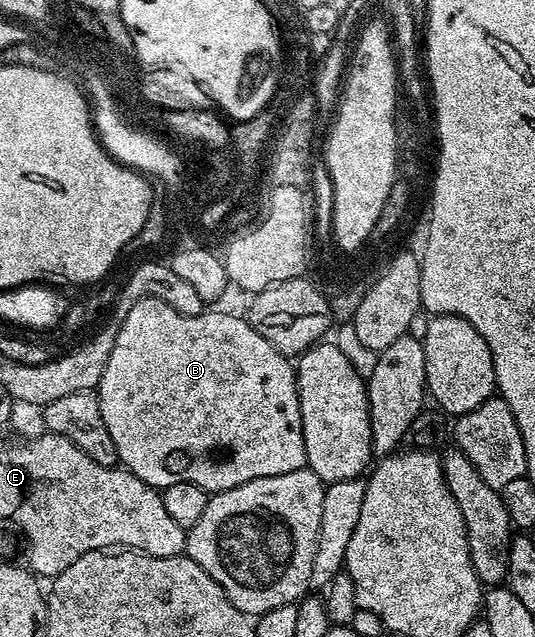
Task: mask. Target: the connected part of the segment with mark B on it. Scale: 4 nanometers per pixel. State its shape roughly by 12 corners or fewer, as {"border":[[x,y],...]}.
{"border":[[140,299],[98,398],[146,485],[307,464],[296,368],[247,318]]}

